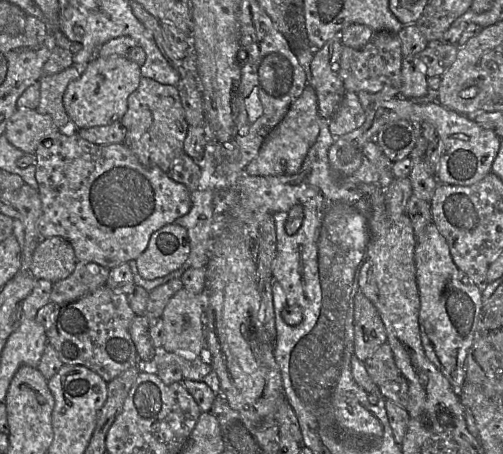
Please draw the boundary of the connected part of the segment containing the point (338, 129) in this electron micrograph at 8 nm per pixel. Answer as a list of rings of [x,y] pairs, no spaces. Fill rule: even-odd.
[[[346,91],[338,110],[328,120],[328,129],[334,138],[340,137],[360,128],[365,120],[365,111],[357,94]]]

